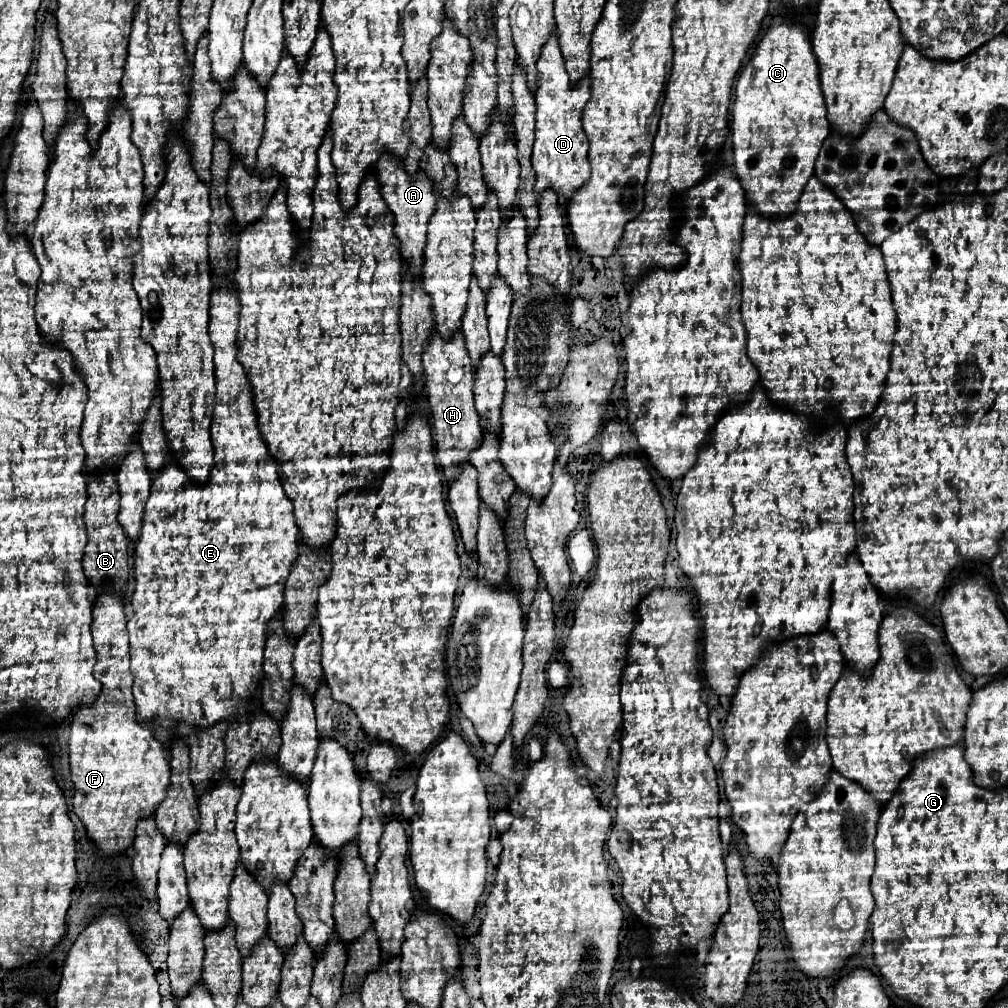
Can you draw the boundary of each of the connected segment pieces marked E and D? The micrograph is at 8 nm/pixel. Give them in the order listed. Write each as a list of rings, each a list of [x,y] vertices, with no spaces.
[[[224,277],[218,279],[218,285],[212,287],[210,293],[210,341],[214,345],[214,365],[216,365],[216,405],[220,405],[220,411],[212,419],[212,445],[214,445],[214,461],[216,465],[210,471],[210,477],[206,483],[194,483],[188,479],[186,471],[172,463],[164,465],[160,471],[152,475],[152,489],[150,499],[144,507],[144,519],[142,519],[142,531],[134,547],[134,593],[132,593],[132,607],[134,615],[128,619],[128,633],[130,633],[130,671],[134,675],[134,699],[138,709],[138,721],[154,723],[164,729],[174,729],[178,723],[186,723],[188,727],[212,727],[220,719],[226,721],[238,721],[246,713],[246,701],[252,697],[258,681],[262,679],[262,655],[264,655],[264,643],[268,635],[266,623],[276,615],[278,609],[284,607],[284,583],[288,579],[290,567],[296,559],[298,551],[298,527],[294,521],[294,507],[292,501],[284,495],[284,489],[280,487],[280,475],[278,475],[278,463],[272,459],[260,431],[258,431],[258,415],[254,407],[254,395],[252,387],[248,383],[248,375],[244,367],[238,363],[238,345],[236,345],[236,331],[238,331],[238,317],[240,317],[240,301],[238,301],[238,287],[236,283],[224,281]]]
[[[552,31],[550,39],[544,43],[540,59],[536,63],[538,71],[538,89],[536,89],[536,143],[532,151],[532,167],[536,171],[536,195],[544,189],[552,187],[554,191],[562,193],[564,199],[582,187],[590,177],[590,163],[588,163],[588,139],[582,129],[582,111],[590,99],[590,79],[584,75],[576,85],[572,85],[566,59],[562,57],[558,31]]]

